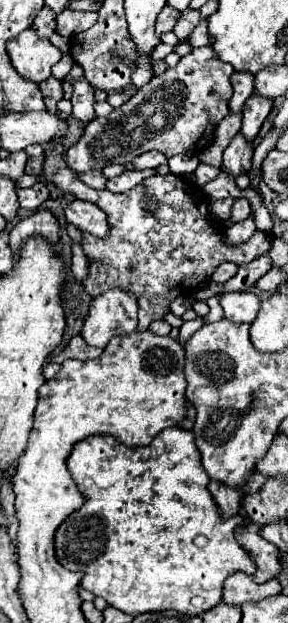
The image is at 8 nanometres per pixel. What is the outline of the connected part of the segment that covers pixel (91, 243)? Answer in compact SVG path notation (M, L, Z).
M57 144L53 152L45 158L43 172L49 182L53 182L63 192L75 198L89 200L109 212L109 236L95 238L83 234L81 248L89 262L89 274L83 280L87 294L101 296L111 288L121 288L137 296L139 306L139 332L145 332L151 322L163 320L169 310L171 300L187 290L195 290L209 282L215 268L223 262L233 262L237 266L247 264L269 252L271 236L269 232L257 230L247 242L239 246L225 244L223 232L213 228L207 220L209 204L199 188L183 186L183 180L175 174L145 178L141 184L123 194L113 194L109 190L93 190L85 186L65 164L63 148Z

